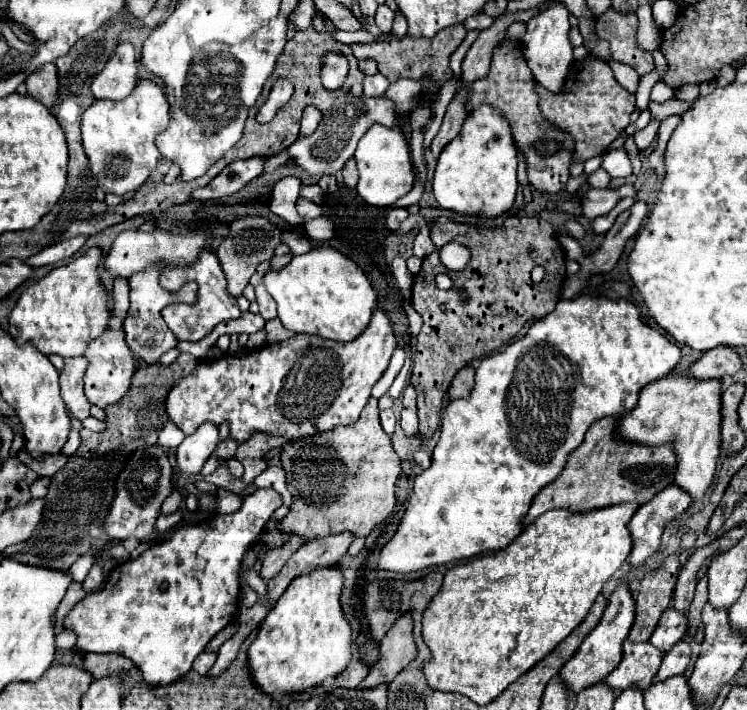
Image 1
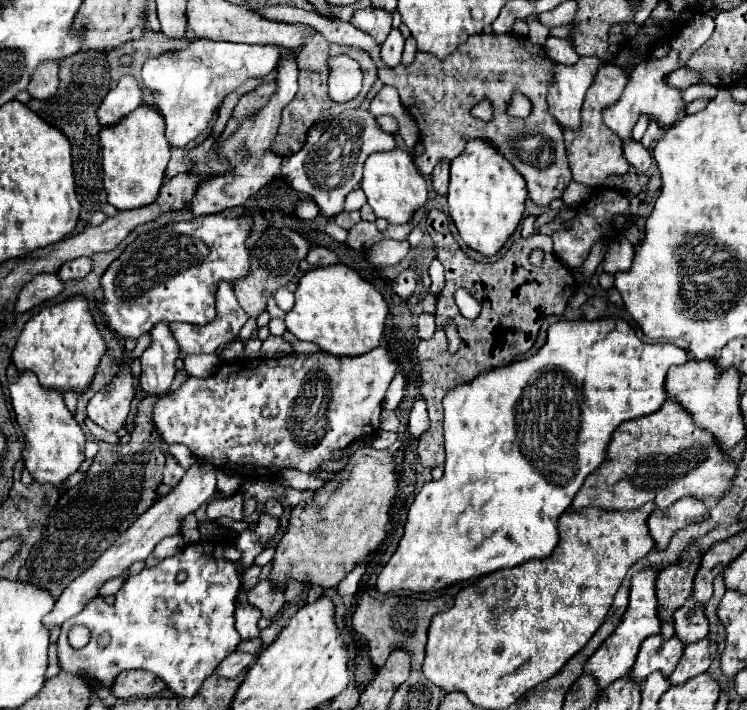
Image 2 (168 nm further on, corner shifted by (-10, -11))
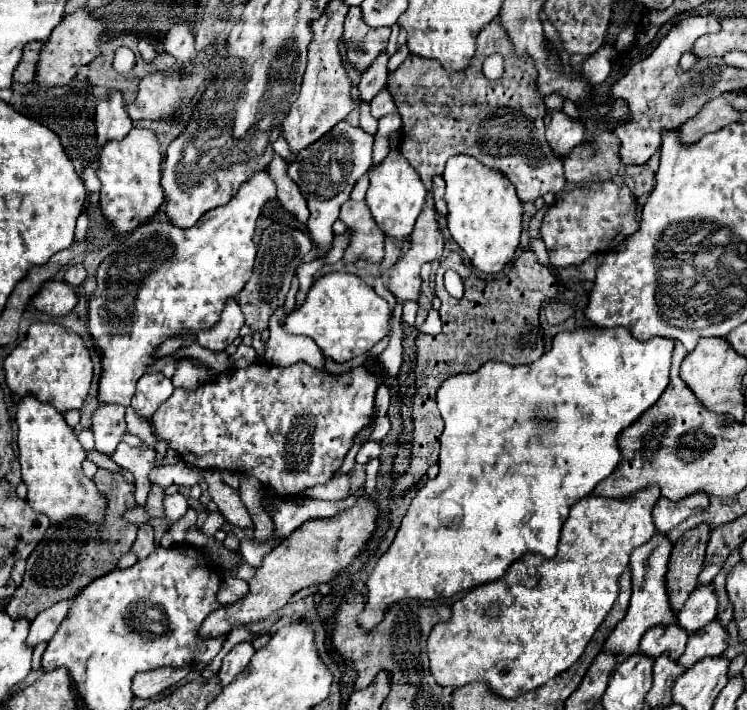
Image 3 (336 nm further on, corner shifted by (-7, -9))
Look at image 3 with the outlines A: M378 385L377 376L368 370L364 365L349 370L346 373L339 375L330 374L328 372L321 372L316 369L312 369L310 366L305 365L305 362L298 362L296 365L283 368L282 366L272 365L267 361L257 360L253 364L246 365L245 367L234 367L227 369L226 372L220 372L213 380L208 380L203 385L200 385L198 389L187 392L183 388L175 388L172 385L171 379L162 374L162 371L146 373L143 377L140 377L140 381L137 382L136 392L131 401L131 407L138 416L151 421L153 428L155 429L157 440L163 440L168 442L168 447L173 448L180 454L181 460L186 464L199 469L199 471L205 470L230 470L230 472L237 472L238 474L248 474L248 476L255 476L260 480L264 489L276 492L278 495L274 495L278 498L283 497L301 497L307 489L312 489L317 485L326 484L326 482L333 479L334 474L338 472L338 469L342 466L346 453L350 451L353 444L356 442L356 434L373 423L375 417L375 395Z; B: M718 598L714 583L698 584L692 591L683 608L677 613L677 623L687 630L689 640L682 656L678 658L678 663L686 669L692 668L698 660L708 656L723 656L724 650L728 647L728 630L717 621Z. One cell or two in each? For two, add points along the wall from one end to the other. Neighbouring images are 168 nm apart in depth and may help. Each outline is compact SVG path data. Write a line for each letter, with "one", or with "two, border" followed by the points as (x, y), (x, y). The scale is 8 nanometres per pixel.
A: two, border (175, 388), (155, 410), (150, 418), (151, 420)
B: two, border (716, 619), (712, 619), (702, 628), (689, 634)

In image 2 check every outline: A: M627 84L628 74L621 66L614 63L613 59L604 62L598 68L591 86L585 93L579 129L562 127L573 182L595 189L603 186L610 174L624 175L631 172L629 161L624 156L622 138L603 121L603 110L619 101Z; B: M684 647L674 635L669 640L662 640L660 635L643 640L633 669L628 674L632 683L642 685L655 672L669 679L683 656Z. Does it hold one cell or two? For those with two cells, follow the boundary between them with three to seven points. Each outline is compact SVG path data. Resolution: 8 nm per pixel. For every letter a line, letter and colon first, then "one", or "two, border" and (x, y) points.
A: one
B: one

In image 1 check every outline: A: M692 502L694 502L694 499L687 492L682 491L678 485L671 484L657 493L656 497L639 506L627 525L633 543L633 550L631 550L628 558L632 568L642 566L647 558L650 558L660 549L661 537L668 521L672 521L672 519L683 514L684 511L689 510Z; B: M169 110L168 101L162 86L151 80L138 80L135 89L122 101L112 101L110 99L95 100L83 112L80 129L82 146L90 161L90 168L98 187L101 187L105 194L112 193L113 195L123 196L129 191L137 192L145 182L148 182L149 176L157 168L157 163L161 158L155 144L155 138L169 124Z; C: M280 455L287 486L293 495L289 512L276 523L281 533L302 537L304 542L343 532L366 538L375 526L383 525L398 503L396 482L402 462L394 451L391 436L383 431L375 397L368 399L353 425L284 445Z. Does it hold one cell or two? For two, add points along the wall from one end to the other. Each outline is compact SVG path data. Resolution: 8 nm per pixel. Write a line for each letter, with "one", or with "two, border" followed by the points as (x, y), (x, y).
A: one
B: one
C: one

